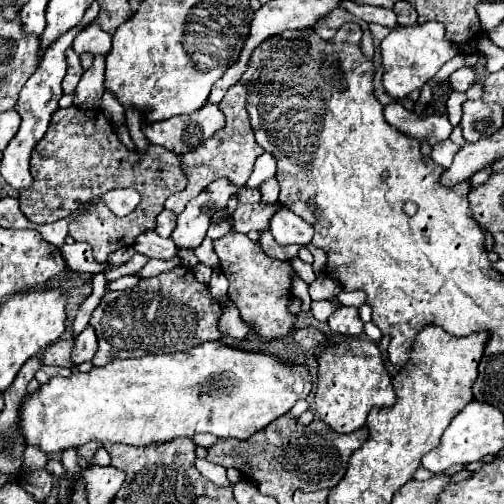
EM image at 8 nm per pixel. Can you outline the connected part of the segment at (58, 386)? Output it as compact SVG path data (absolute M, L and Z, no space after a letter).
M207 341L191 351L185 351L185 353L175 353L175 355L145 355L145 357L139 357L139 359L115 359L103 367L93 367L89 373L79 373L75 371L71 377L53 377L47 385L41 385L39 393L33 393L29 395L25 401L23 401L23 407L21 407L21 431L25 435L25 441L27 445L37 445L41 447L45 453L57 453L57 451L63 451L63 449L69 449L69 447L81 447L85 445L87 441L91 439L97 439L99 443L127 443L127 445L151 445L151 443L165 443L165 441L171 441L175 437L193 437L195 433L211 433L219 439L227 439L227 437L237 437L241 441L247 441L253 433L261 431L263 427L267 427L269 423L273 423L275 419L279 419L281 415L285 415L297 399L305 399L309 393L311 393L311 373L307 369L305 363L289 363L281 357L275 357L275 355L269 355L269 353L261 353L261 351L243 351L243 349L235 349L235 347L229 347L221 341Z

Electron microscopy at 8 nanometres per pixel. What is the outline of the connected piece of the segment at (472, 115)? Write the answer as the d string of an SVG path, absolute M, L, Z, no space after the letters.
M465 101L461 129L465 141L479 141L485 135L491 135L503 127L503 109L499 103L485 101Z

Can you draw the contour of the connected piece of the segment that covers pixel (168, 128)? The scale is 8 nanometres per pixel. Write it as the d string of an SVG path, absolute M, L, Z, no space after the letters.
M203 105L199 111L189 113L189 121L165 121L165 123L143 123L143 133L149 143L161 145L177 155L197 149L203 141L213 137L225 125L225 119L217 105Z

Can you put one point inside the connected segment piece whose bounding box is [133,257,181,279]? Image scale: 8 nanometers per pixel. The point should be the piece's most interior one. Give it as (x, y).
(152, 267)

